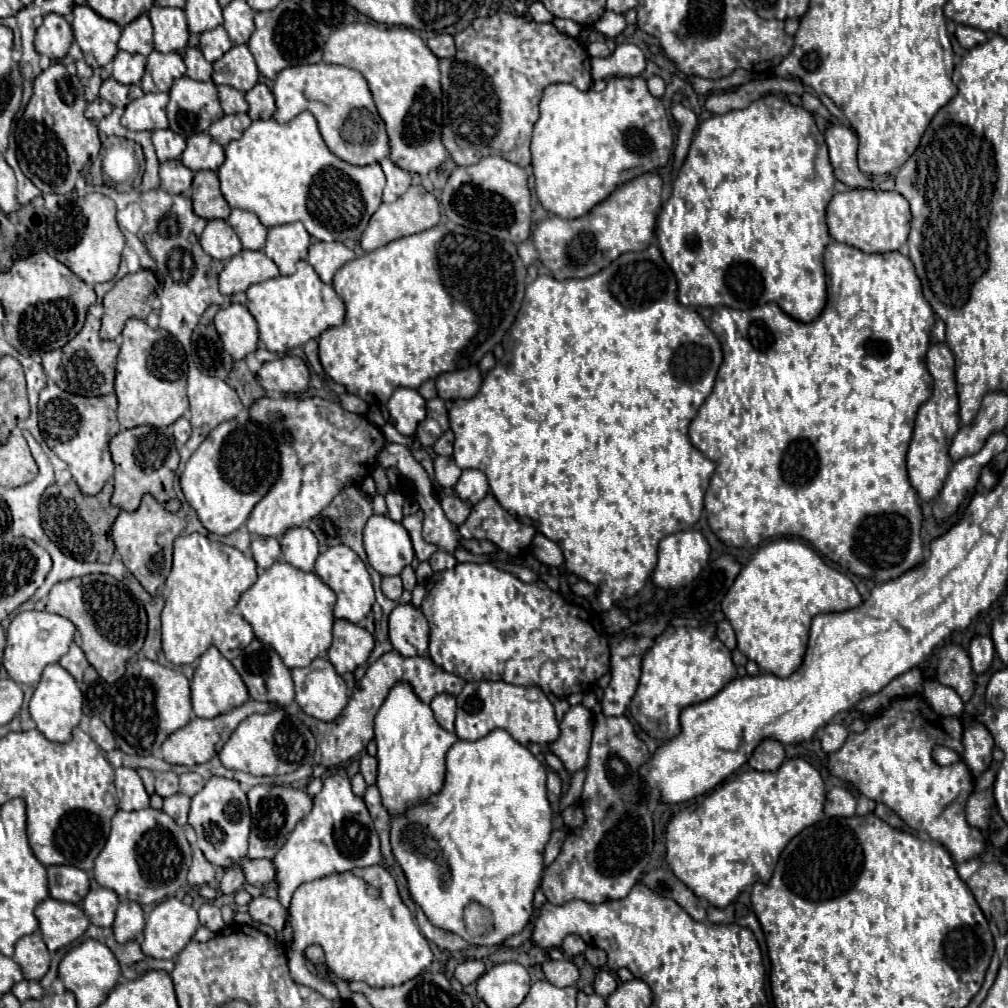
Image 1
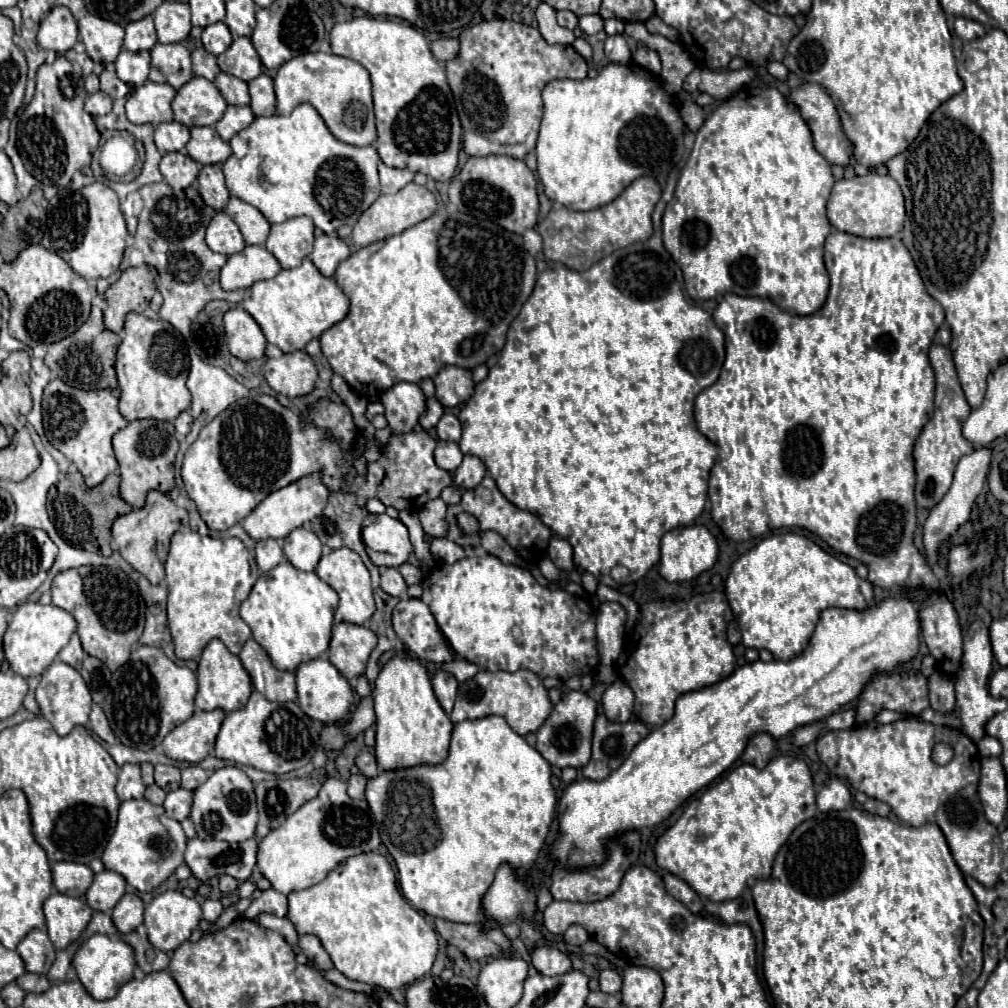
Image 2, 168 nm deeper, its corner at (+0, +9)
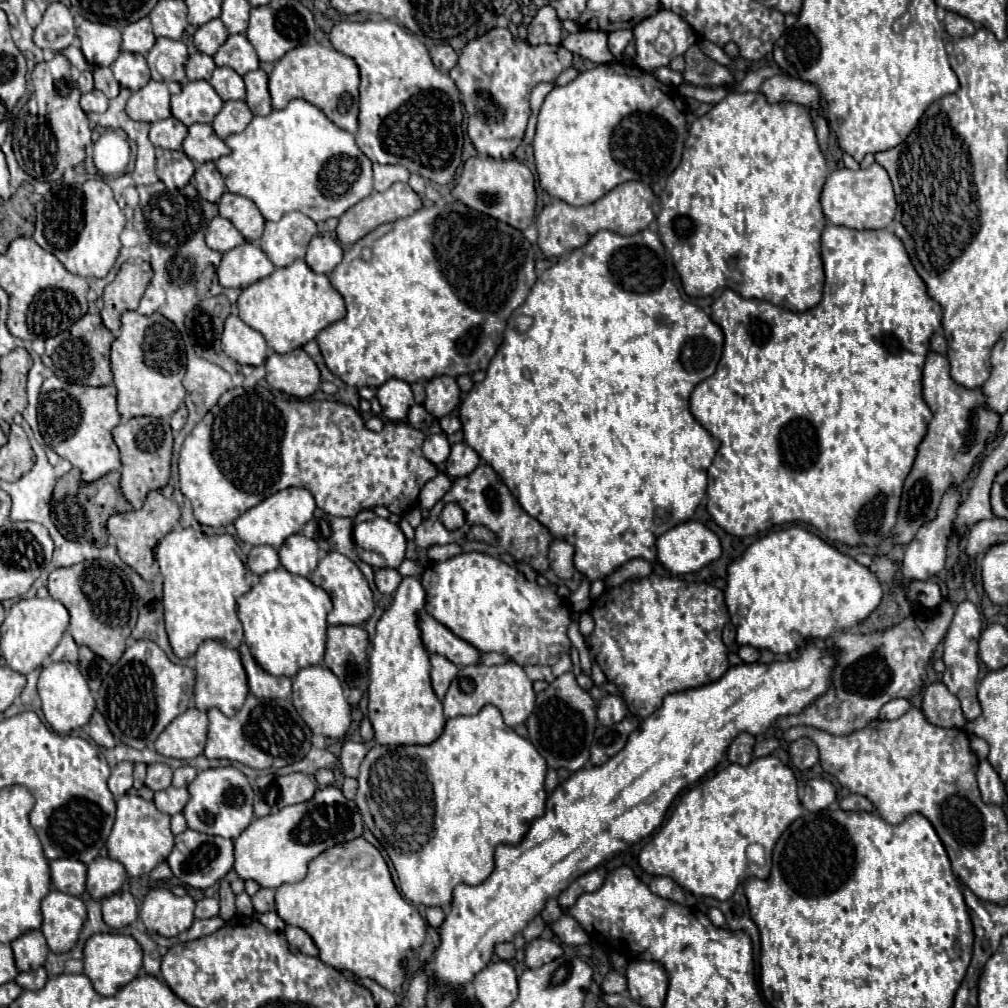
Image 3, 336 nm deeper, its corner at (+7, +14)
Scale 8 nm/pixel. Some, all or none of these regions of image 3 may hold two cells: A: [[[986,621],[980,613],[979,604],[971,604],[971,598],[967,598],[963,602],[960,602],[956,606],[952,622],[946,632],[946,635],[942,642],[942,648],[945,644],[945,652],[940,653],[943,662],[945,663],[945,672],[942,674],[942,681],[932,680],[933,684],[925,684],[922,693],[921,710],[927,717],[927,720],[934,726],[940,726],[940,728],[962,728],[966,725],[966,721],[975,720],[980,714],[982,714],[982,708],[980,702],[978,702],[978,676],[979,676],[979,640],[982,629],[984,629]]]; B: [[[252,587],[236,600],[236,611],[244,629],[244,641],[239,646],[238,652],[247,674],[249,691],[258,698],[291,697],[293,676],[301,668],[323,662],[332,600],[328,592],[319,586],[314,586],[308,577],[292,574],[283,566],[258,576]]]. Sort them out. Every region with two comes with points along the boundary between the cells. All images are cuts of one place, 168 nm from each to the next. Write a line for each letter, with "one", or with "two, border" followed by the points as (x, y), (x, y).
A: two, border (942, 680), (942, 683), (958, 699), (962, 715), (966, 720)
B: two, border (244, 640), (252, 657), (266, 671), (275, 675), (286, 675), (291, 679)

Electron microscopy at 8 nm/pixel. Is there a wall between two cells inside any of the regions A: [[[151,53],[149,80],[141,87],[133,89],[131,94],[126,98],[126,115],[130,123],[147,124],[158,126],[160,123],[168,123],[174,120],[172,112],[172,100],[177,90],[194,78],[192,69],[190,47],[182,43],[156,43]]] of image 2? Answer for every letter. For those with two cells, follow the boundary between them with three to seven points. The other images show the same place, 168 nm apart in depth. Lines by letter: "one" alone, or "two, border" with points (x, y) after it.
A: two, border (149, 80), (160, 83), (166, 82), (176, 90)

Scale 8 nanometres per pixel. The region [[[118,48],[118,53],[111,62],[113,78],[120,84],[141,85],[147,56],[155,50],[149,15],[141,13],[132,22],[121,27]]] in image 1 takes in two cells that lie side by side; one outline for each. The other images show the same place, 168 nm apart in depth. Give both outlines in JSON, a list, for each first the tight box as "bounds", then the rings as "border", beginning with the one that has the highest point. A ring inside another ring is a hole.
[{"bounds":[119,13,154,56],"border":[[[141,13],[132,22],[121,27],[119,50],[149,56],[154,49],[153,26],[149,15]]]},{"bounds":[112,50,147,85],"border":[[[119,50],[112,63],[112,76],[120,84],[141,85],[141,78],[145,74],[147,57],[141,54]]]}]

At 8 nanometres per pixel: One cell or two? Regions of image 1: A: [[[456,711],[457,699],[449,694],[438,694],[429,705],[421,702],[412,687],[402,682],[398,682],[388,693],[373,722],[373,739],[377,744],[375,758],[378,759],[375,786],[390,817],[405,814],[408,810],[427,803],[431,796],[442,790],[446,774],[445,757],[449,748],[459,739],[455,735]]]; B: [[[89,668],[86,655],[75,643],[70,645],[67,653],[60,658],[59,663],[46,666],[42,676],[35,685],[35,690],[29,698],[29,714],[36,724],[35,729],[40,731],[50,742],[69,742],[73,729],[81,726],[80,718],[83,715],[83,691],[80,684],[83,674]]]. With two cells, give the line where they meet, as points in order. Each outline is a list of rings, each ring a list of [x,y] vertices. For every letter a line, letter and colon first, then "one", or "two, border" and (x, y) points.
A: two, border (429, 705), (435, 720), (442, 727), (454, 733)
B: two, border (59, 663), (68, 673), (79, 684)

